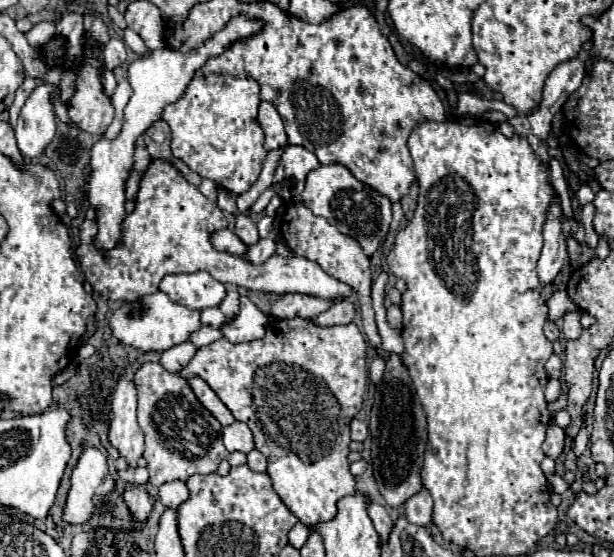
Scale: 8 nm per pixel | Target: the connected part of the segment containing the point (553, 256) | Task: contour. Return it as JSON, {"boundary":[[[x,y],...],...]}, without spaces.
{"boundary":[[[556,202],[550,206],[548,218],[544,224],[544,248],[542,248],[542,256],[538,260],[538,278],[540,278],[542,286],[550,284],[558,276],[564,260],[568,258],[566,242],[562,236],[560,216],[562,216],[562,208]]]}

